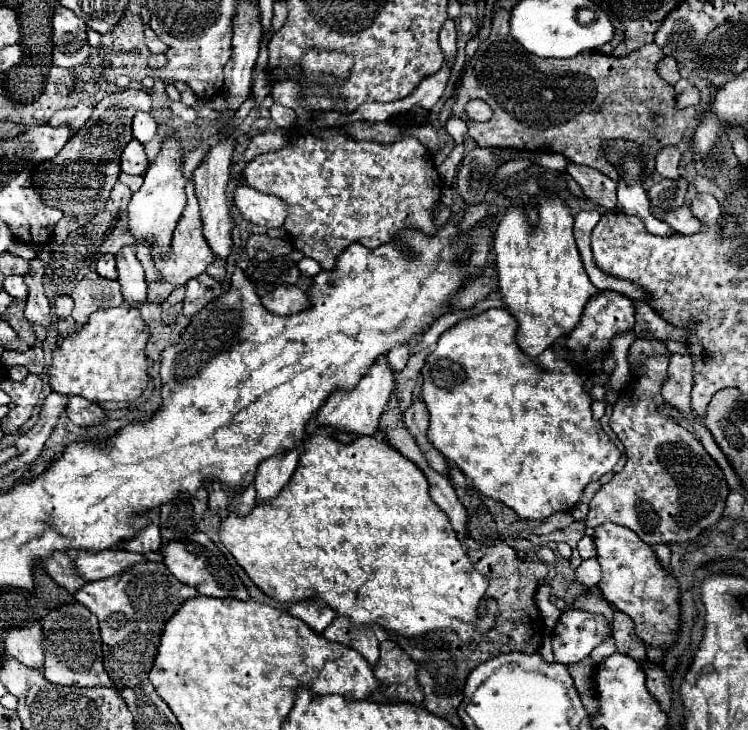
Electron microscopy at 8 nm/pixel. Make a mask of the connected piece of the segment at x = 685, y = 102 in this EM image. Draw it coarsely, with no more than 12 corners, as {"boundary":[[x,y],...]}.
{"boundary":[[689,79],[675,83],[677,105],[699,103],[699,89]]}

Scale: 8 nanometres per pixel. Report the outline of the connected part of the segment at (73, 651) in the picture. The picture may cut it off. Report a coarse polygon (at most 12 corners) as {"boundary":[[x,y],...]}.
{"boundary":[[81,603],[43,621],[43,675],[57,685],[115,687],[97,617]]}

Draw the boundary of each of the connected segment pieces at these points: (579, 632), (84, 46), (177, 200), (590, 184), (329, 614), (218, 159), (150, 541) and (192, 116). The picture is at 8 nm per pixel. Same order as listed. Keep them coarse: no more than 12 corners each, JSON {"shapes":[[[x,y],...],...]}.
{"shapes":[[[569,605],[553,629],[557,663],[579,663],[611,635],[599,613]],[[65,7],[51,19],[53,65],[87,61],[87,27]],[[179,139],[129,201],[129,235],[167,255],[187,205]],[[567,165],[585,197],[597,207],[617,207],[617,183],[593,167]],[[293,603],[289,615],[315,633],[333,621],[335,613],[321,603]],[[233,143],[213,145],[193,171],[203,233],[219,259],[231,255],[225,187]],[[151,513],[151,523],[123,549],[149,553],[161,547],[159,513]],[[171,101],[171,111],[187,123],[199,119],[197,111],[183,105],[181,101]]]}

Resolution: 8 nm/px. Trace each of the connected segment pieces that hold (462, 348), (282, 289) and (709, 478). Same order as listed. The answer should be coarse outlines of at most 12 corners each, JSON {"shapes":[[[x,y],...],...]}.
{"shapes":[[[489,309],[423,365],[429,443],[543,521],[621,453]],[[279,285],[261,297],[275,315],[307,309],[307,295],[295,285]],[[671,353],[629,363],[609,419],[627,463],[587,527],[647,545],[723,517],[721,467],[661,413]]]}

